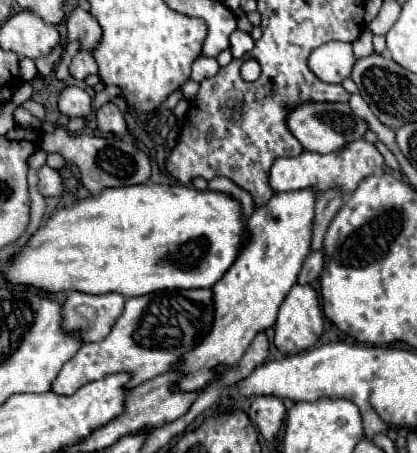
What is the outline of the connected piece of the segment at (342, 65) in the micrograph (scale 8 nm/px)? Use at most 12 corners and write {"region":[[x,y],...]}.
{"region":[[327,42],[311,52],[319,80],[341,84],[355,60],[349,42]]}

